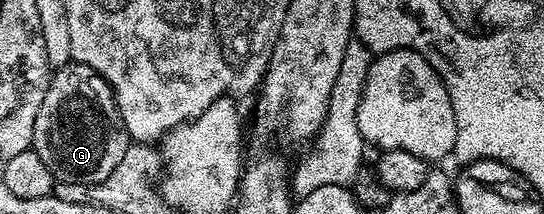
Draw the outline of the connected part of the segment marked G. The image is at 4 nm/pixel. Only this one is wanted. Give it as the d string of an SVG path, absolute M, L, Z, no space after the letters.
M72 61L55 70L49 76L46 99L42 99L42 107L38 107L38 119L34 119L34 135L32 136L32 150L42 157L57 182L82 183L83 185L97 185L118 167L122 155L126 155L126 147L130 138L122 115L116 106L116 96L112 94L112 87L108 80L94 67L86 67L82 63Z

